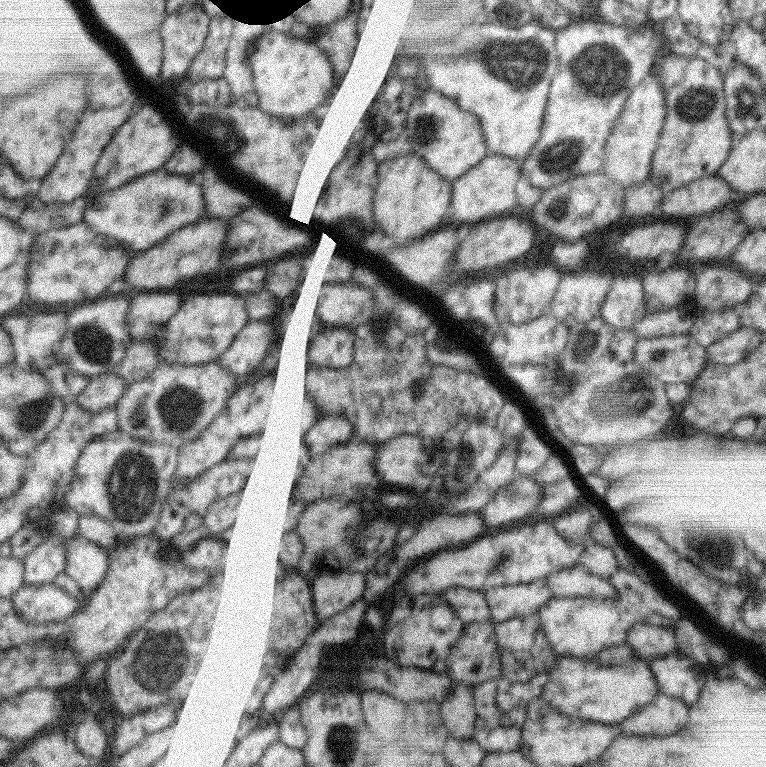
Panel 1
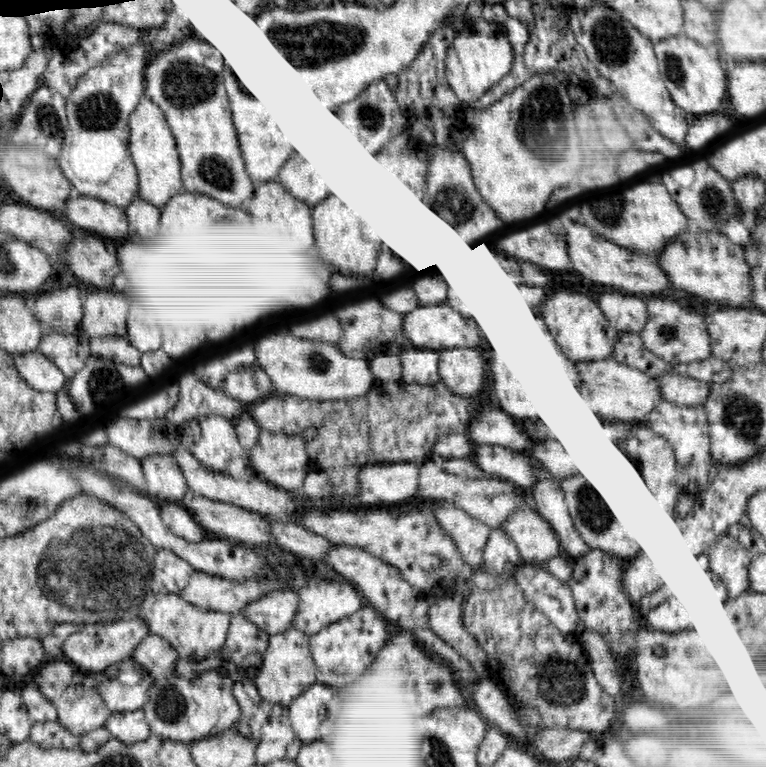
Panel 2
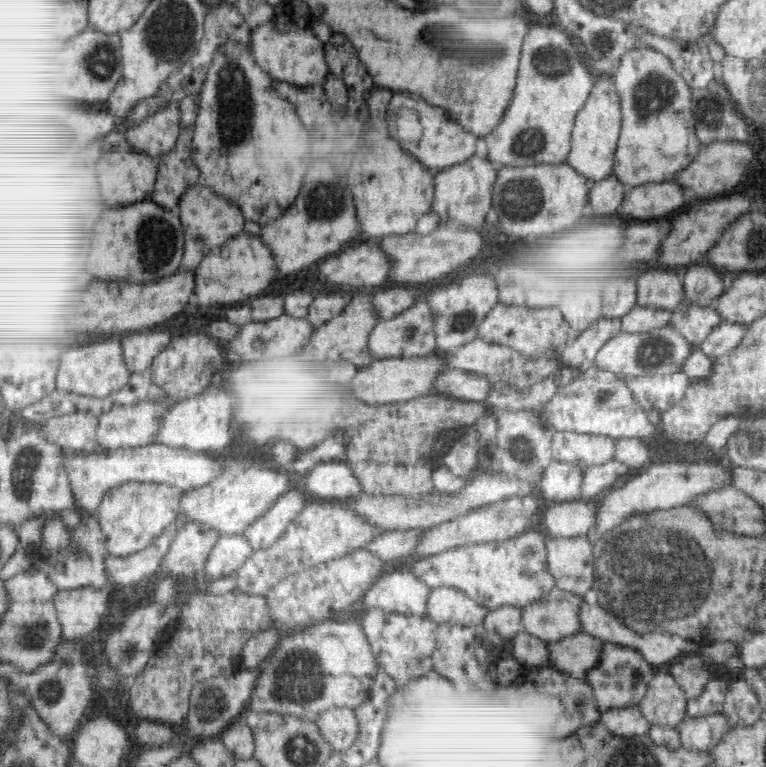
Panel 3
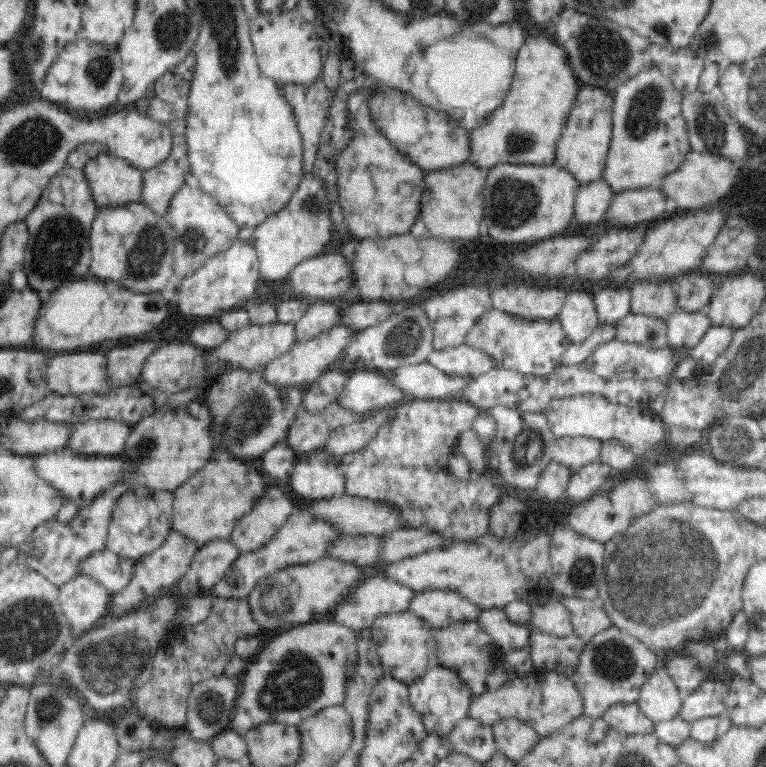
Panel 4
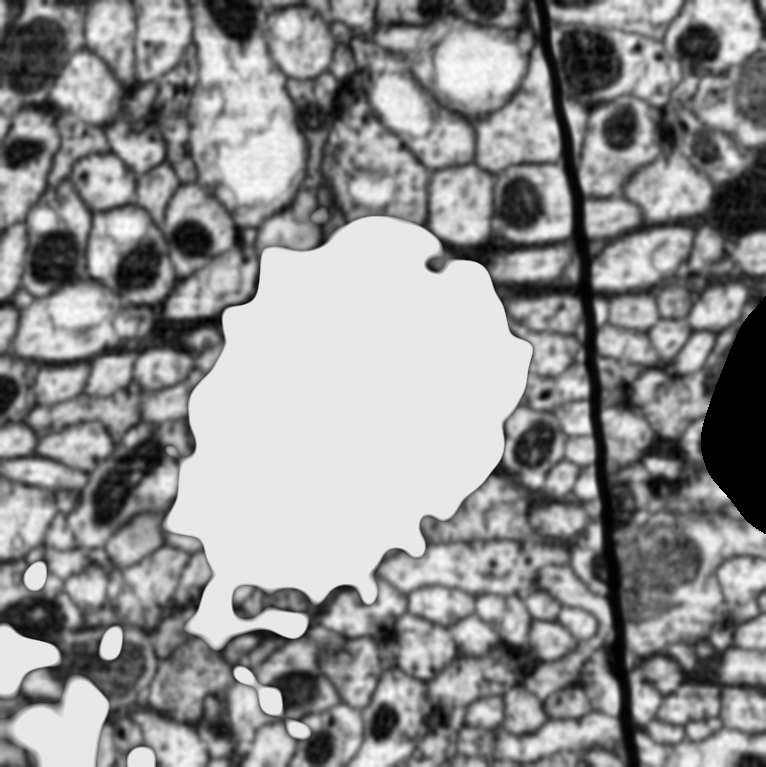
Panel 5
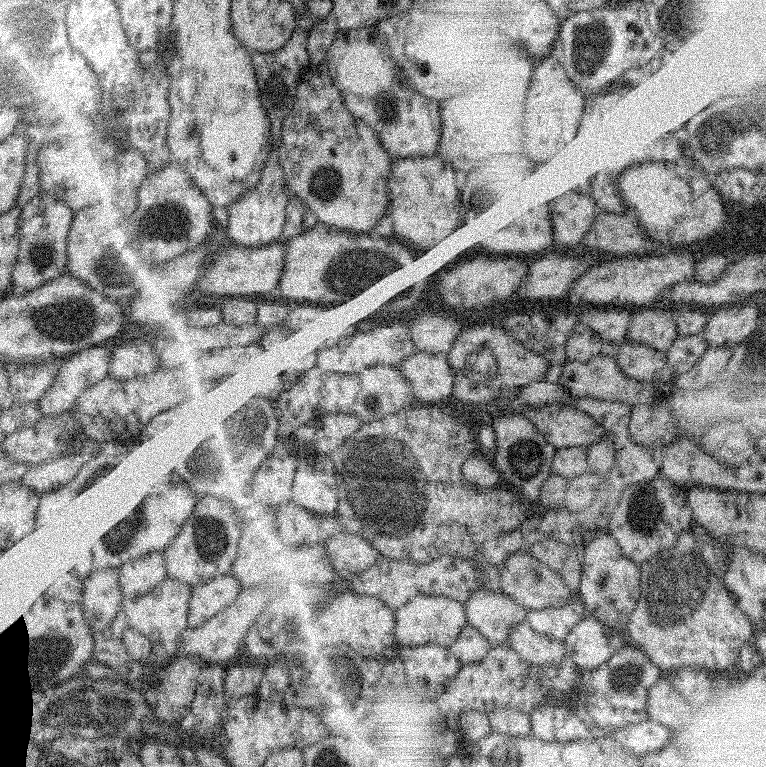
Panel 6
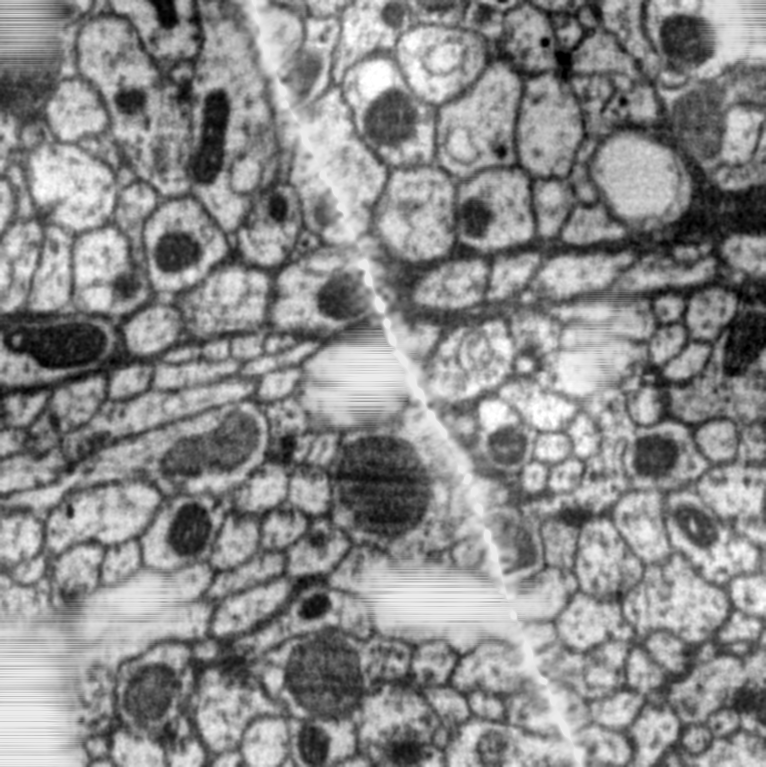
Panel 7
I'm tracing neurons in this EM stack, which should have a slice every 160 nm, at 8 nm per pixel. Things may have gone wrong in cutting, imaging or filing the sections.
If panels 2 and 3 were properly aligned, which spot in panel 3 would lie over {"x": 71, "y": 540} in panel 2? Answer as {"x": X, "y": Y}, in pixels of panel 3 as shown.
{"x": 667, "y": 546}

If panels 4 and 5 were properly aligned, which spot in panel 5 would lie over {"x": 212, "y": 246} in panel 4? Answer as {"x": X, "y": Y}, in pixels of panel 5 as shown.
{"x": 219, "y": 245}

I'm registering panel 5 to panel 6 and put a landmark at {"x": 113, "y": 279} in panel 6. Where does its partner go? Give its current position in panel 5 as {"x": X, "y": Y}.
{"x": 124, "y": 290}

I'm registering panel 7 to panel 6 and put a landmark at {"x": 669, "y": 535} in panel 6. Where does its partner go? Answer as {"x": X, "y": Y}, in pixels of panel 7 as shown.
{"x": 658, "y": 520}

